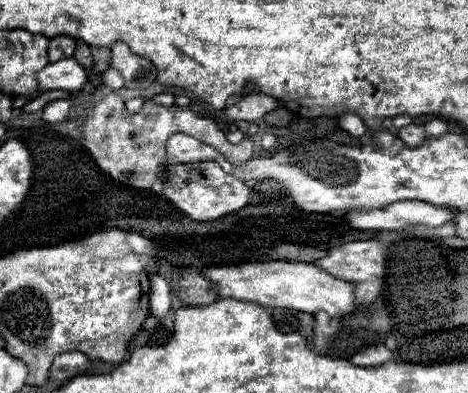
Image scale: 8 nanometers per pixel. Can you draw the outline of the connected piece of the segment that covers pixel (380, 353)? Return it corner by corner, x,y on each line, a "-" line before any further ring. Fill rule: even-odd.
378,343
378,345
364,349
362,353
356,353
352,357
352,363
360,365
360,367
378,367
390,359
392,359
392,351
384,343

